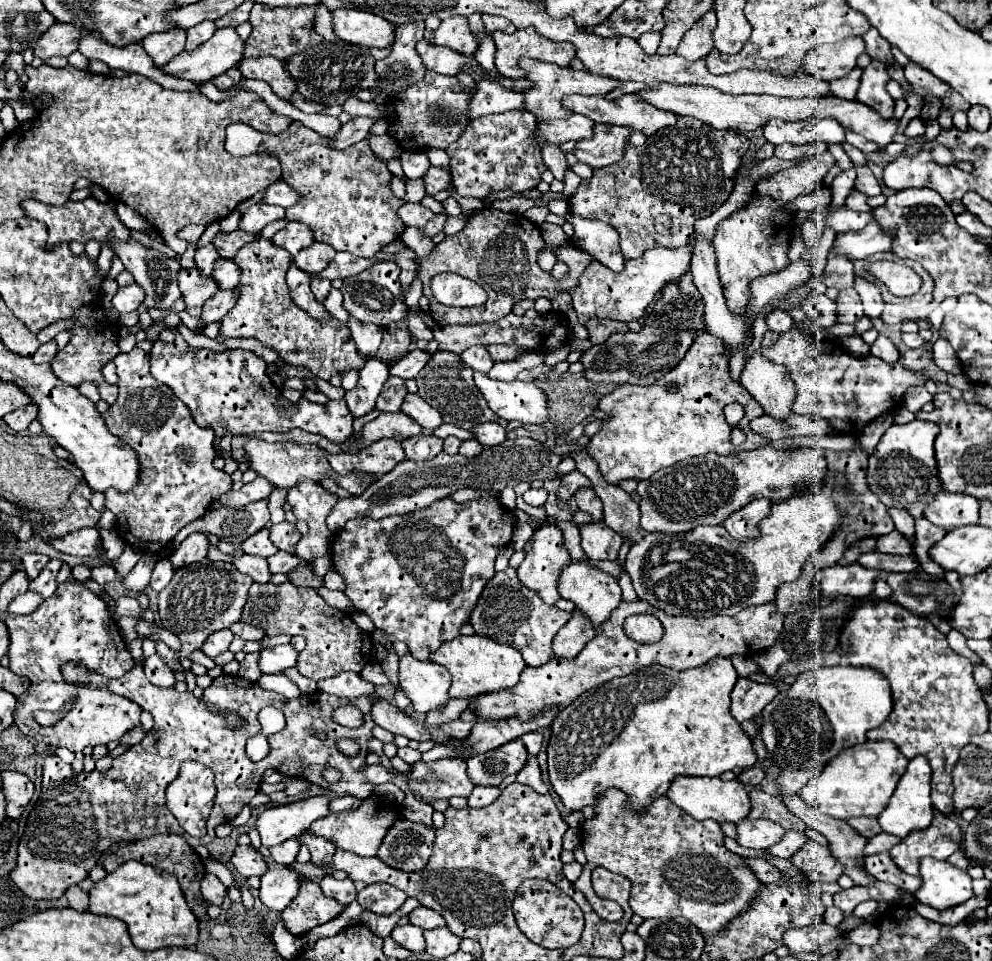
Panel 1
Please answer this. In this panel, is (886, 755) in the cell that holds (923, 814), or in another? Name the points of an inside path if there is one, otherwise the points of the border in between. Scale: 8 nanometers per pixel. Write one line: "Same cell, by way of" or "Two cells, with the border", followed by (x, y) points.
Two cells, with the border (878, 817), (885, 810), (891, 796), (893, 796), (901, 776), (903, 776), (907, 769), (909, 760)

